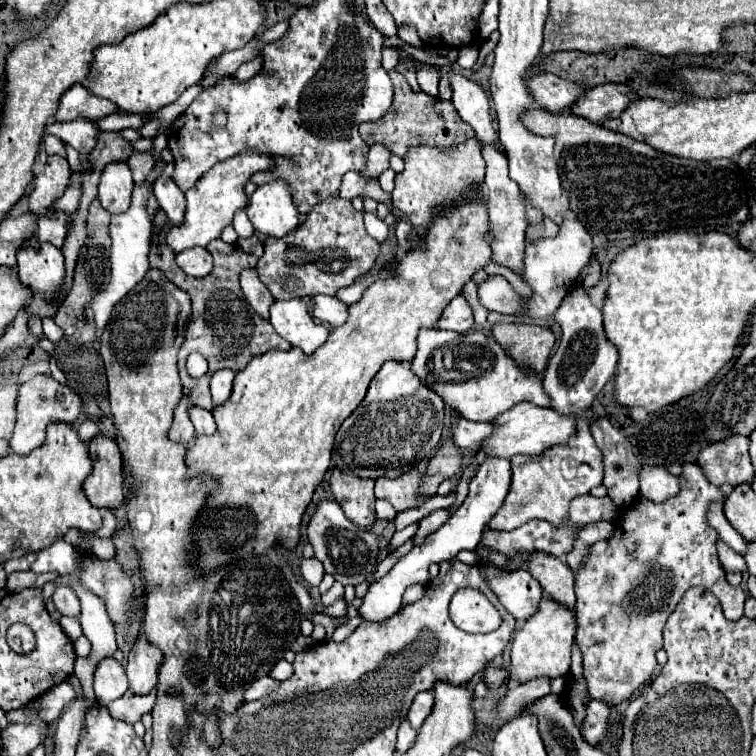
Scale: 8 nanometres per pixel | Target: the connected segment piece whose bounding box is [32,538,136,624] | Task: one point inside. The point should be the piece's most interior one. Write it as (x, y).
(107, 579)

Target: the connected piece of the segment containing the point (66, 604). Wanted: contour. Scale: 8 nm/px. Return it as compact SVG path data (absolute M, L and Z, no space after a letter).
M60 576L54 580L54 586L56 586L56 590L54 590L54 594L52 594L52 600L54 600L58 612L64 614L64 616L74 616L74 618L78 618L78 616L80 616L80 600L78 600L76 592L74 592L70 586L66 586L66 584L60 580Z

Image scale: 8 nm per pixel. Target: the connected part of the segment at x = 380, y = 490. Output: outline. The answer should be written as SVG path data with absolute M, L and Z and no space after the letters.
M410 468L406 474L398 478L378 478L376 480L376 498L388 500L398 512L416 508L430 500L430 496L420 492L420 482L424 478L424 472L418 468Z

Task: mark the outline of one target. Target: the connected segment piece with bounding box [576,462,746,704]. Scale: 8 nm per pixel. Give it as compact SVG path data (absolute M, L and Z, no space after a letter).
M682 464L680 492L664 502L652 502L644 496L636 498L614 522L614 534L608 540L594 544L588 564L576 572L576 644L584 658L584 678L588 680L590 698L602 698L610 704L618 704L632 696L654 672L656 652L662 648L662 628L668 616L686 590L702 586L720 600L724 616L738 620L744 614L744 592L732 588L726 582L726 572L720 568L716 540L718 532L708 522L708 508L714 502L724 502L720 486L714 486L700 464Z

